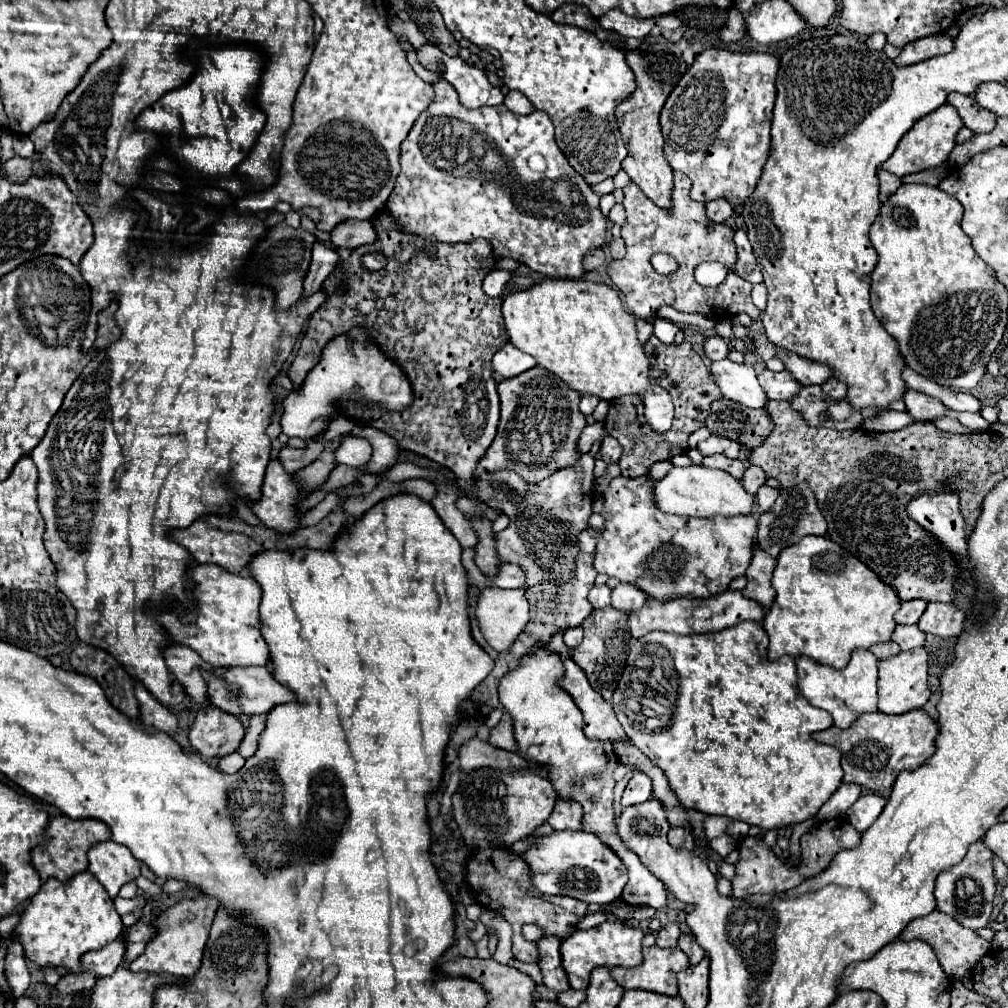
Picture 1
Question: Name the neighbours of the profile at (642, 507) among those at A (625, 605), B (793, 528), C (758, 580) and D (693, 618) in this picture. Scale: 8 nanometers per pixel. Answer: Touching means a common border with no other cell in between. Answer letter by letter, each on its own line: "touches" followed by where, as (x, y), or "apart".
A: touches (635, 587)
B: touches (756, 531)
C: touches (750, 560)
D: touches (686, 596)

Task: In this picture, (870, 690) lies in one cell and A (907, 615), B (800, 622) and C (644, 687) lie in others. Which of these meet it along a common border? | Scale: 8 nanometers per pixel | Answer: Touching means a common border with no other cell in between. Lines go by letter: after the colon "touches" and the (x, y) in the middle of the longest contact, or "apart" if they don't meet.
A: apart
B: touches (830, 665)
C: touches (807, 699)

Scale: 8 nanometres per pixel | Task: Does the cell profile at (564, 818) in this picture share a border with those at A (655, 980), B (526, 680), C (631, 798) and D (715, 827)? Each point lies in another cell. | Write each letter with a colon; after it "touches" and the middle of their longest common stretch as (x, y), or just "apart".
A: apart
B: touches (579, 803)
C: apart
D: apart

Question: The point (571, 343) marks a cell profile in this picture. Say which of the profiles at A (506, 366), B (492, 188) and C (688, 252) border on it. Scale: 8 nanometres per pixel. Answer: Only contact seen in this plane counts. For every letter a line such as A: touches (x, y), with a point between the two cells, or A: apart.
A: touches (523, 351)
B: touches (563, 278)
C: touches (624, 304)

